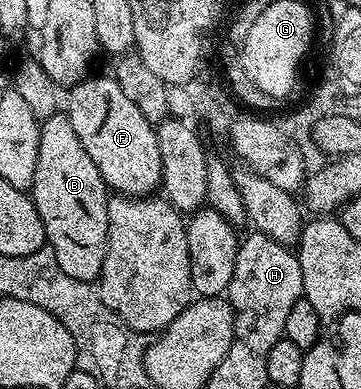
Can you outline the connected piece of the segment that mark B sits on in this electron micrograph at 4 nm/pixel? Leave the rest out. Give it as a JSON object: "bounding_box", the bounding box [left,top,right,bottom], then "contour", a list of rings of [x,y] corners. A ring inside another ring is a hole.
{"bounding_box":[29,113,109,283],"contour":[[[56,113],[53,117],[40,122],[37,173],[33,177],[33,185],[29,194],[37,205],[37,213],[41,213],[41,221],[45,225],[47,234],[46,246],[57,257],[57,265],[61,265],[61,270],[69,273],[69,277],[77,277],[77,281],[95,283],[103,268],[107,252],[109,188],[107,182],[101,177],[97,165],[93,165],[93,157],[85,153],[85,145],[81,145],[73,129],[73,121],[69,121],[66,113]]]}

